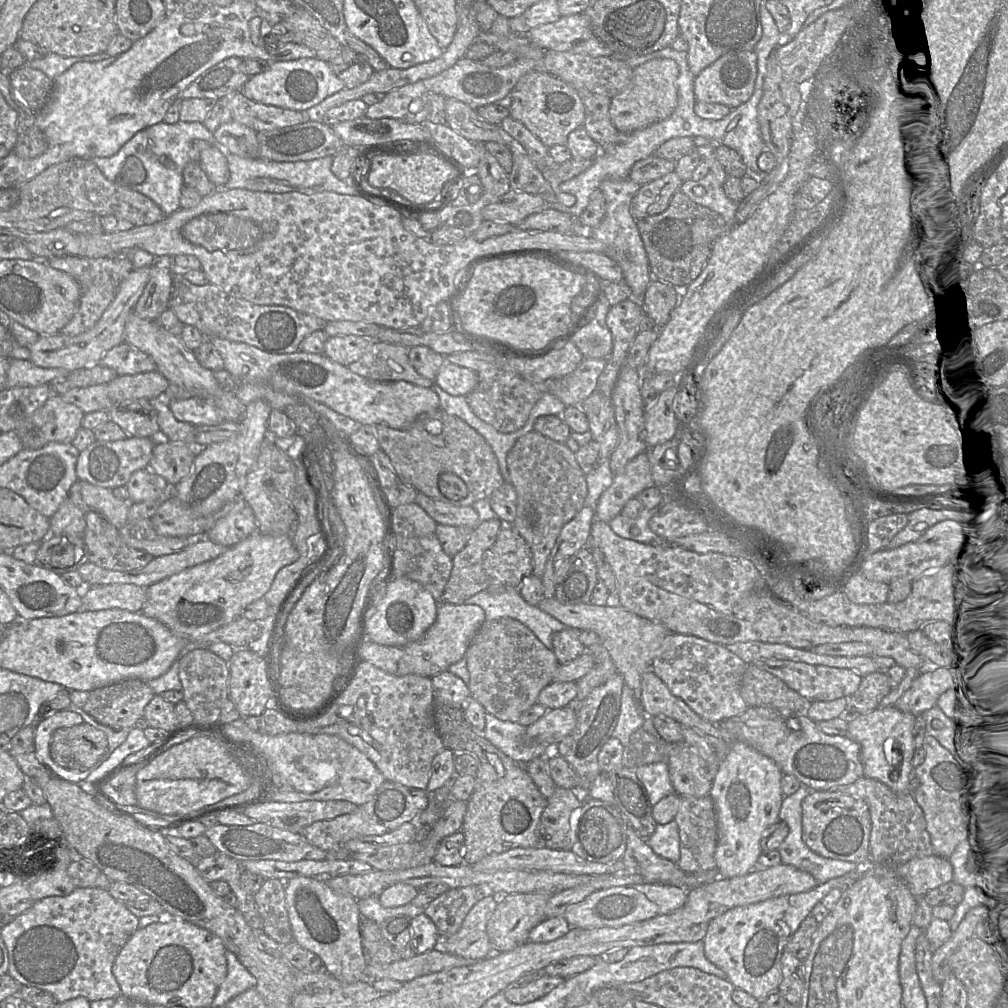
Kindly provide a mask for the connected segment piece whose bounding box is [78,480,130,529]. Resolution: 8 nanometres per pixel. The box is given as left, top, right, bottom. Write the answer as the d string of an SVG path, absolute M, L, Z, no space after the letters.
M79 481L83 504L86 509L92 509L106 518L113 526L120 529L128 522L128 512L130 508L129 500L118 499L112 493L113 489L102 488L92 485L86 481Z

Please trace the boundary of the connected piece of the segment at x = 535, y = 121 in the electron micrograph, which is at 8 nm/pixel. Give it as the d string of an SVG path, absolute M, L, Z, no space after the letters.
M532 71L524 74L510 96L510 116L523 123L548 148L566 145L568 135L584 125L585 107L577 90L548 73Z

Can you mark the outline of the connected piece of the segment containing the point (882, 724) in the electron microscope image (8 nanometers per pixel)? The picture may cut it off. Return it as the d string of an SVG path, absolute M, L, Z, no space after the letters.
M895 706L878 707L866 714L848 718L848 738L861 746L863 777L878 780L895 792L910 792L909 783L915 769L912 763L916 750L913 738L915 721L916 716Z

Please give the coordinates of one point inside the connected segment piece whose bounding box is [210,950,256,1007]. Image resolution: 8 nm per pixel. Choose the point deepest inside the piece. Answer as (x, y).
(238, 979)

